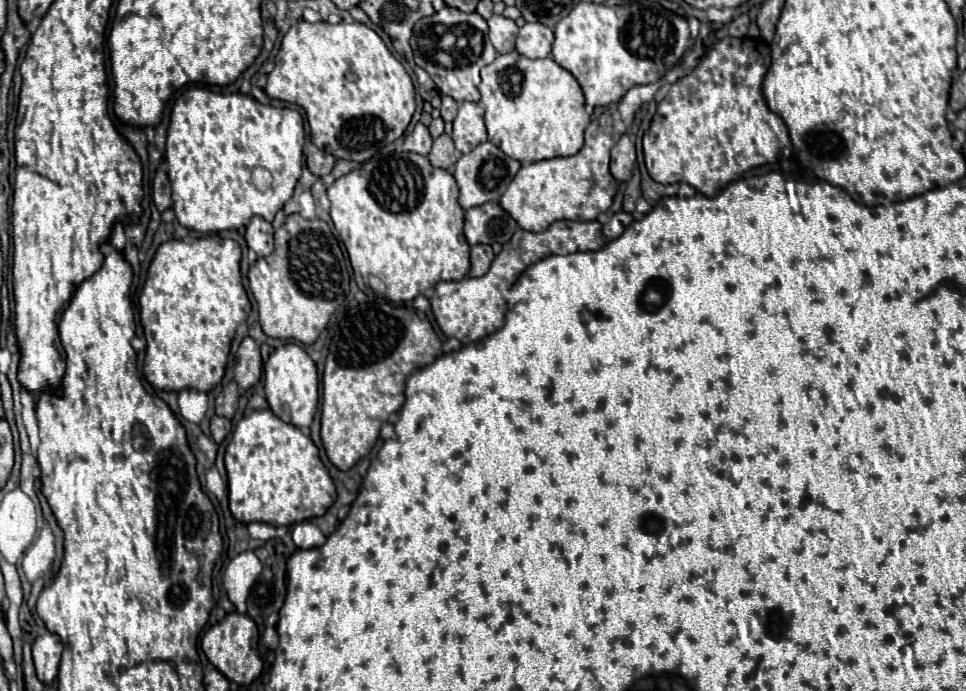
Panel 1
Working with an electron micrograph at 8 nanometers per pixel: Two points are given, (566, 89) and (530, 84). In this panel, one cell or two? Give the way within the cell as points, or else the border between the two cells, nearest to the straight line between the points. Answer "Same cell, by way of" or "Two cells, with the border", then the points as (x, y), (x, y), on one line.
Same cell, by way of (548, 91)

